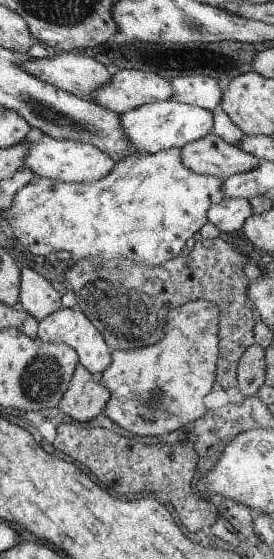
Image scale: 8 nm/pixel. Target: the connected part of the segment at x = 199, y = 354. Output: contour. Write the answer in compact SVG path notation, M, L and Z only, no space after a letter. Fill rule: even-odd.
M197 298L167 312L166 332L158 343L112 351L112 362L99 381L111 394L103 414L138 436L168 434L207 414L204 398L216 380L220 318L216 303ZM146 424L154 432L140 432L148 430Z

